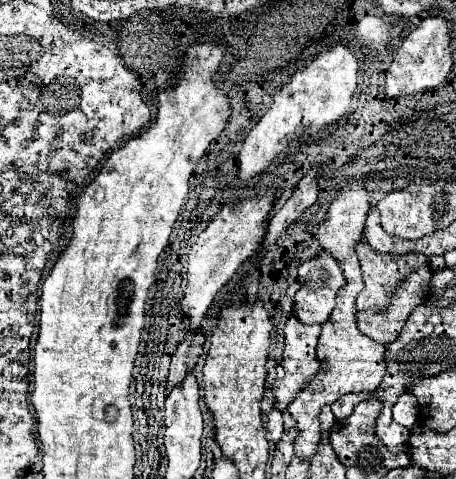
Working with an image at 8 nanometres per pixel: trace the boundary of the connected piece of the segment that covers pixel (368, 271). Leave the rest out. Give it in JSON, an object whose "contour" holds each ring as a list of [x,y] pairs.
{"contour":[[[360,242],[356,246],[356,252],[358,252],[358,260],[360,260],[360,266],[362,266],[362,278],[364,278],[364,290],[358,294],[356,298],[356,308],[358,310],[384,310],[392,298],[392,294],[396,292],[396,286],[400,282],[406,280],[406,276],[410,276],[412,272],[424,268],[424,266],[430,266],[428,258],[422,256],[422,254],[410,254],[410,256],[388,256],[388,254],[378,254],[374,252],[372,248],[368,248],[368,244]]]}

